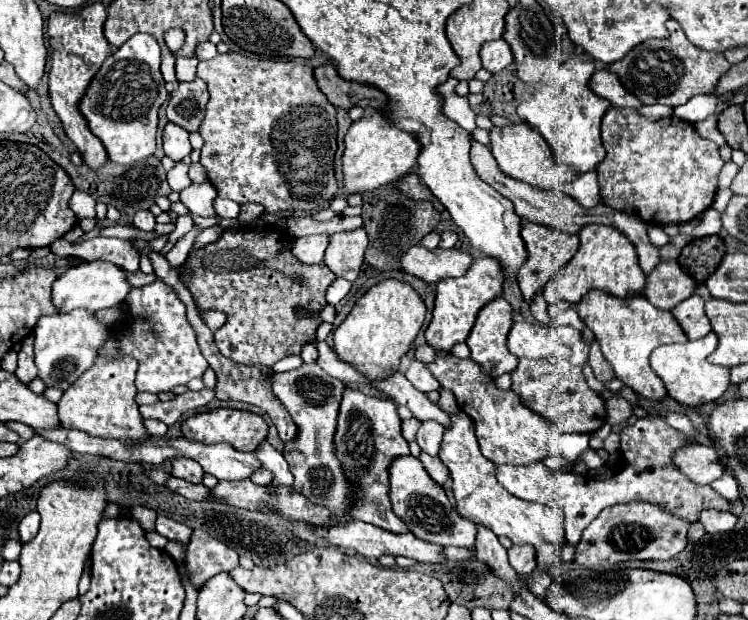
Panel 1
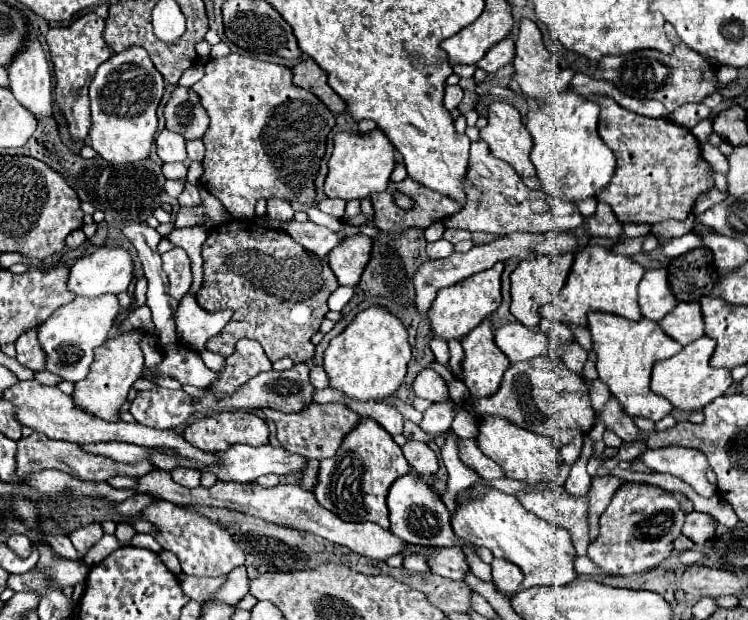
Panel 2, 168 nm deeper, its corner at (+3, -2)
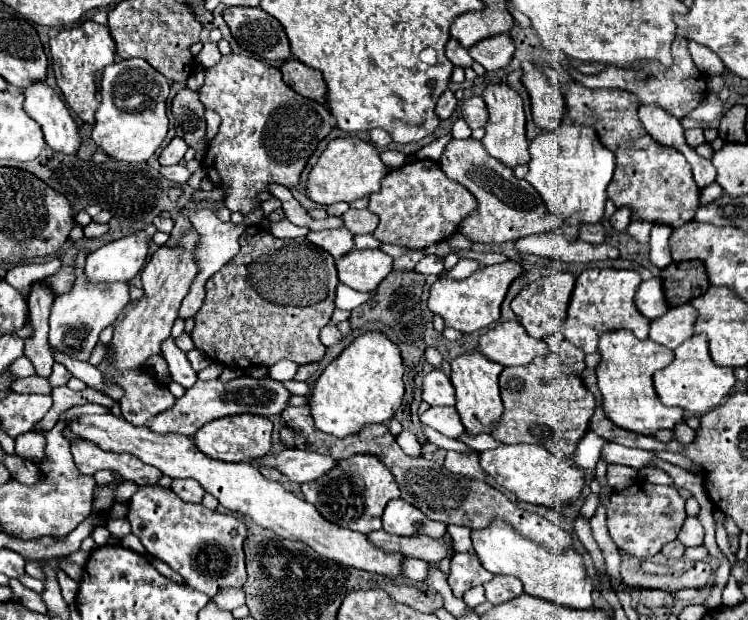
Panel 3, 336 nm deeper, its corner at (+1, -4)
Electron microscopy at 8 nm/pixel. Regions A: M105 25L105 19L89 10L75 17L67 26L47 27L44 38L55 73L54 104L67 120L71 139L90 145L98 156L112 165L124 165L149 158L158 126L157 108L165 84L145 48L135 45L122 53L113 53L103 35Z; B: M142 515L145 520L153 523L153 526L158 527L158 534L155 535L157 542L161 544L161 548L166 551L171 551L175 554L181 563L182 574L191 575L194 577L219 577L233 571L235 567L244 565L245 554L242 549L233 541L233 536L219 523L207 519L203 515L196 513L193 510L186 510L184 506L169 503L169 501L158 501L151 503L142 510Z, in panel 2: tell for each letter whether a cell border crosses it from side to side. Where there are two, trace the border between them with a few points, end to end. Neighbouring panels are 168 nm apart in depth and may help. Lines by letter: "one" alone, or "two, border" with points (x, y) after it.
A: two, border (112, 52), (94, 72), (87, 90), (91, 121), (87, 143)
B: one

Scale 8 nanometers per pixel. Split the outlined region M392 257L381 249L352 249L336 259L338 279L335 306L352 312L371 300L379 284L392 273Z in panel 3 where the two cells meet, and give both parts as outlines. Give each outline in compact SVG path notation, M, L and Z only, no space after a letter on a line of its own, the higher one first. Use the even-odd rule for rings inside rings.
M352 249L336 259L338 279L357 291L374 291L392 273L392 257L381 249Z
M340 282L336 287L335 306L338 309L352 312L352 310L363 305L363 303L371 300L371 298L374 297L375 292L376 290L367 292L357 291Z

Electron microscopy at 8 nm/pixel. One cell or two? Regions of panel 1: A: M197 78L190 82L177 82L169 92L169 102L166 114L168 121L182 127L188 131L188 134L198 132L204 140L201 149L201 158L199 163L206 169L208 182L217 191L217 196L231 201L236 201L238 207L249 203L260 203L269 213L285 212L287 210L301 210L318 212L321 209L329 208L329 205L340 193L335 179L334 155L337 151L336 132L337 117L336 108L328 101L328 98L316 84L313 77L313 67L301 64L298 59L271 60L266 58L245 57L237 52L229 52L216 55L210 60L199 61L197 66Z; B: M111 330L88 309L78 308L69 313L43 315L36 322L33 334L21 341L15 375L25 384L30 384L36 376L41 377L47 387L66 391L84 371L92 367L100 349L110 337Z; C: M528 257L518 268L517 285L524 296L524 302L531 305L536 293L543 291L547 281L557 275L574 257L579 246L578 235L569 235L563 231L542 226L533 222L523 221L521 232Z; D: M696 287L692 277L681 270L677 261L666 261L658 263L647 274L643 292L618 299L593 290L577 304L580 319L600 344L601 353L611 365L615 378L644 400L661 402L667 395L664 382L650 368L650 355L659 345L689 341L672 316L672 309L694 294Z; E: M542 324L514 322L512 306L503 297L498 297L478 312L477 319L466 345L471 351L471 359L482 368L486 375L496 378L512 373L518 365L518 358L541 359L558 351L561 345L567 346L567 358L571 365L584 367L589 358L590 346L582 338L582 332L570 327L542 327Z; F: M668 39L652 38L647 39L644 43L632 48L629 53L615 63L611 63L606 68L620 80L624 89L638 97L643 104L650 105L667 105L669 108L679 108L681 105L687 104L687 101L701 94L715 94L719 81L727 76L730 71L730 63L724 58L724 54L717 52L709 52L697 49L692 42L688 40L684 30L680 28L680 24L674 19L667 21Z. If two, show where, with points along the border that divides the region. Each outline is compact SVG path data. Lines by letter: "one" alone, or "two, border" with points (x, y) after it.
A: two, border (197, 78), (205, 84), (208, 93), (204, 116), (197, 129), (198, 131)
B: two, border (32, 335), (34, 339), (32, 341), (32, 352), (38, 372), (37, 375)
C: one
D: two, border (643, 292), (643, 296), (656, 307), (671, 312)
E: two, border (515, 322), (507, 333), (506, 345), (517, 358)
F: one

